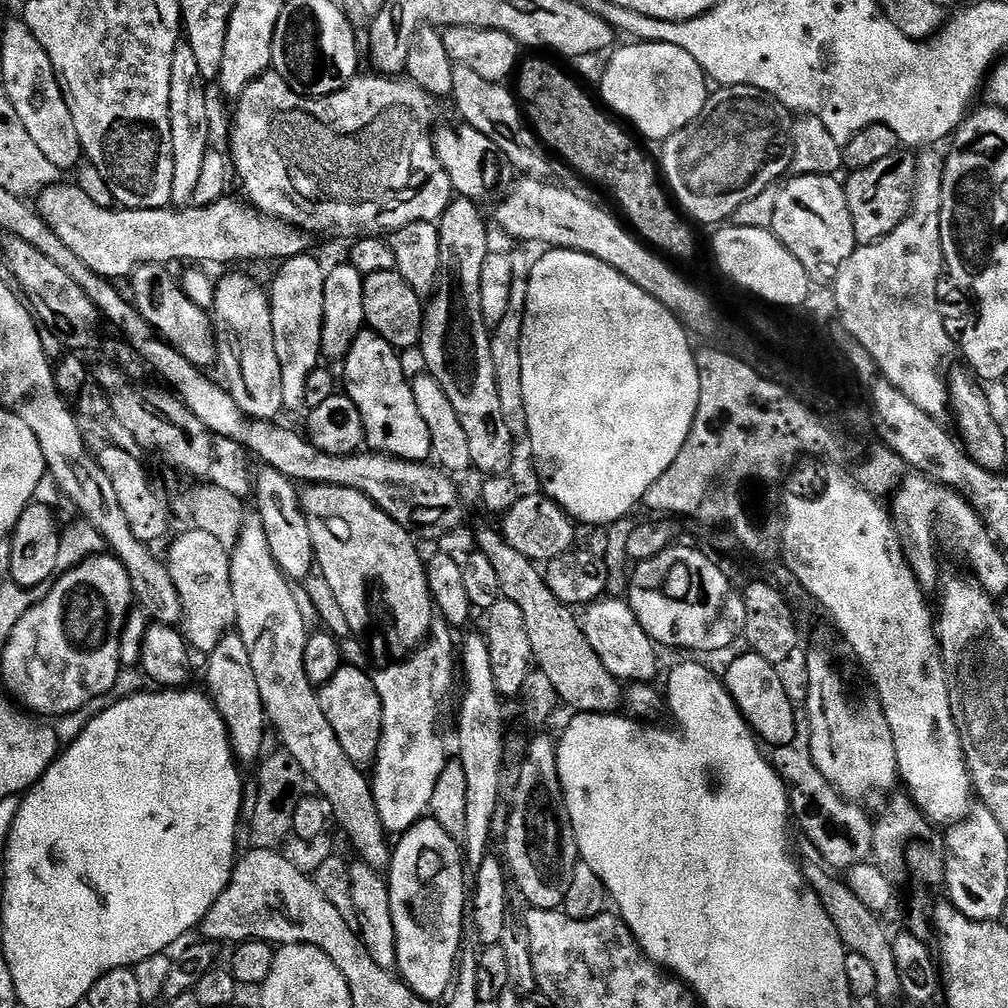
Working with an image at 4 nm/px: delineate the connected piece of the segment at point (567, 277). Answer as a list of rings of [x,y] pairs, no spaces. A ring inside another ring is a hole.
[[[548,250],[527,273],[528,297],[526,298],[525,322],[521,334],[522,358],[522,398],[525,402],[528,419],[527,437],[533,443],[533,460],[536,463],[538,478],[541,479],[543,495],[549,496],[557,506],[564,509],[573,521],[584,524],[604,524],[611,526],[617,520],[625,519],[635,504],[644,499],[646,490],[666,474],[670,462],[678,458],[678,450],[694,426],[694,414],[698,410],[699,366],[696,365],[696,352],[688,341],[689,333],[685,325],[666,306],[658,303],[653,296],[646,294],[633,280],[627,280],[618,270],[606,262],[575,250]]]

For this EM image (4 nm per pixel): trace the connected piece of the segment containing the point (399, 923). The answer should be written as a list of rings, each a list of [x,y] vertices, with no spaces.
[[[433,818],[418,821],[397,840],[400,841],[395,841],[394,844],[392,866],[386,873],[390,912],[393,914],[397,940],[395,971],[415,996],[429,1002],[440,999],[443,1001],[454,984],[454,973],[457,971],[458,957],[462,952],[460,943],[464,940],[464,924],[466,928],[466,872],[462,867],[462,850],[457,841]]]

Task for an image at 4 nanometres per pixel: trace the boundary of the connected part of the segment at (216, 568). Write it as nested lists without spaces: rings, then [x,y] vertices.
[[[193,527],[168,548],[166,563],[182,602],[182,631],[197,653],[209,654],[236,625],[236,605],[230,580],[231,553],[211,534]]]

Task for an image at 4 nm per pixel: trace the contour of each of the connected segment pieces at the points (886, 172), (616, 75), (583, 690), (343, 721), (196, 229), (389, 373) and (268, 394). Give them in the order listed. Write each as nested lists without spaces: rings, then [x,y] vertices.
[[[898,150],[890,158],[882,158],[882,162],[874,162],[874,166],[847,178],[848,205],[857,245],[881,240],[904,221],[904,215],[912,207],[912,188],[916,185],[916,161],[911,155],[903,156],[903,151]]]
[[[637,42],[637,44],[628,44],[625,48],[619,48],[617,47],[607,57],[609,60],[608,65],[604,68],[604,77],[600,80],[600,92],[604,95],[603,103],[617,117],[625,116],[625,118],[620,118],[627,121],[641,137],[649,136],[652,140],[663,142],[670,134],[682,130],[682,126],[694,122],[694,118],[698,118],[698,114],[702,114],[710,95],[710,80],[706,72],[704,76],[703,70],[700,69],[703,68],[701,61],[697,60],[687,47],[679,48],[669,44]]]
[[[484,528],[476,536],[475,547],[494,566],[498,574],[500,596],[514,602],[522,610],[526,621],[526,634],[530,634],[530,646],[535,667],[548,679],[547,687],[556,692],[559,703],[569,704],[576,714],[602,712],[612,714],[622,704],[622,684],[606,670],[598,654],[590,646],[581,628],[581,621],[571,607],[563,604],[551,593],[545,573],[533,561],[526,559],[514,546],[504,541],[503,535],[492,528]]]
[[[341,666],[318,693],[322,710],[334,728],[342,750],[357,766],[371,765],[376,759],[382,730],[382,702],[372,685],[372,676],[363,668]]]
[[[65,182],[57,183],[51,188],[45,188],[39,193],[38,201],[35,202],[35,211],[40,214],[40,216],[49,224],[50,230],[54,232],[70,248],[74,250],[74,254],[78,256],[86,266],[98,276],[103,276],[105,280],[116,282],[119,281],[119,276],[124,276],[124,278],[131,277],[133,271],[136,268],[142,266],[143,264],[161,264],[165,266],[172,266],[175,260],[193,260],[191,262],[196,266],[208,266],[206,264],[232,264],[234,262],[242,262],[244,260],[276,260],[275,262],[283,262],[291,257],[305,255],[311,251],[311,244],[313,237],[311,235],[305,234],[301,230],[297,229],[295,226],[283,221],[273,219],[269,216],[265,216],[264,213],[260,212],[259,209],[248,205],[247,203],[242,204],[240,201],[231,198],[231,196],[225,196],[218,202],[214,202],[210,206],[202,206],[197,208],[195,206],[189,206],[187,208],[178,208],[175,206],[169,206],[166,208],[125,208],[120,207],[110,207],[103,208],[98,206],[98,202],[93,202],[88,195],[80,189],[79,183],[72,182],[72,184],[64,184]]]
[[[362,330],[354,338],[354,342],[348,348],[348,355],[342,361],[344,367],[344,380],[342,376],[342,384],[346,387],[346,394],[354,402],[354,406],[358,406],[358,414],[362,414],[362,426],[364,427],[364,442],[365,445],[373,452],[381,452],[384,456],[396,456],[400,452],[404,452],[404,440],[400,438],[408,438],[408,460],[419,460],[421,462],[427,461],[432,456],[431,436],[429,430],[426,428],[426,423],[422,420],[421,414],[418,414],[417,403],[414,402],[414,394],[412,393],[412,385],[410,383],[410,376],[404,373],[404,364],[400,361],[401,353],[390,346],[390,342],[386,342],[386,338],[382,338],[378,333],[371,330]]]
[[[228,276],[215,287],[212,310],[218,322],[220,320],[239,326],[247,338],[247,346],[240,358],[240,376],[248,396],[239,397],[240,408],[254,420],[275,421],[285,407],[282,398],[282,370],[278,356],[272,350],[271,303],[267,293],[260,292],[255,282],[246,276]]]

